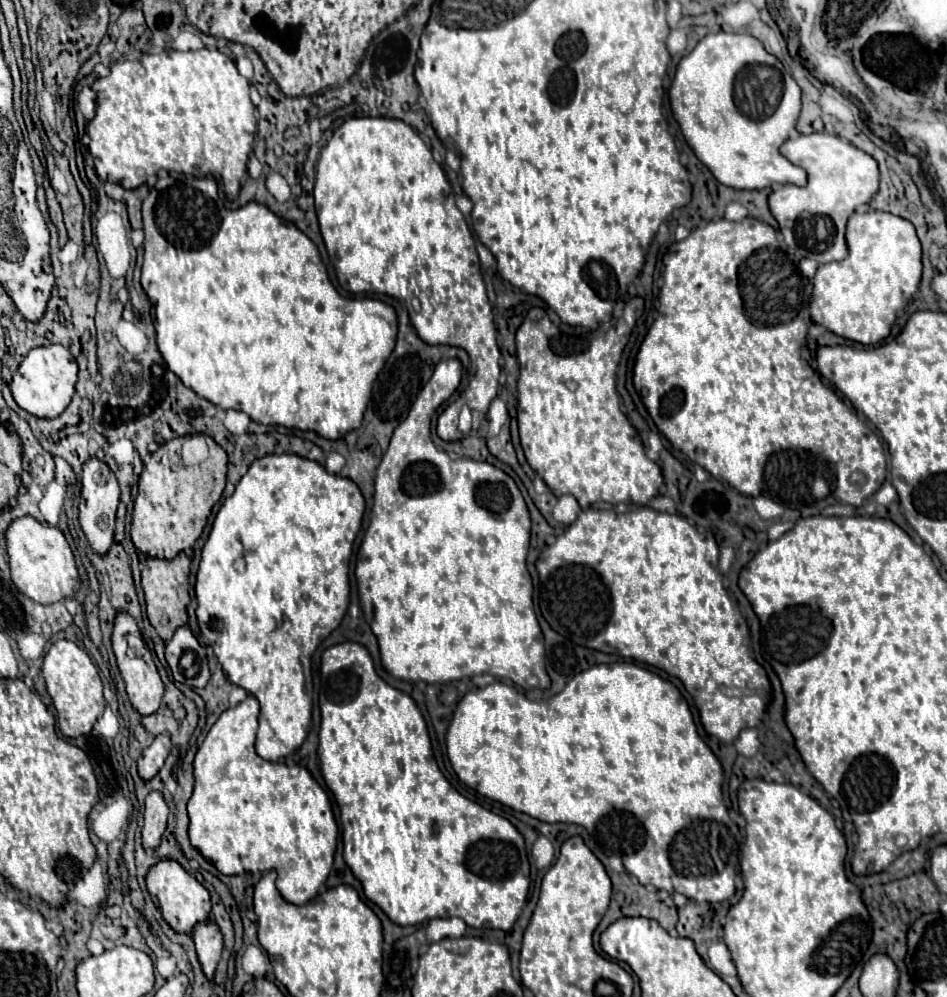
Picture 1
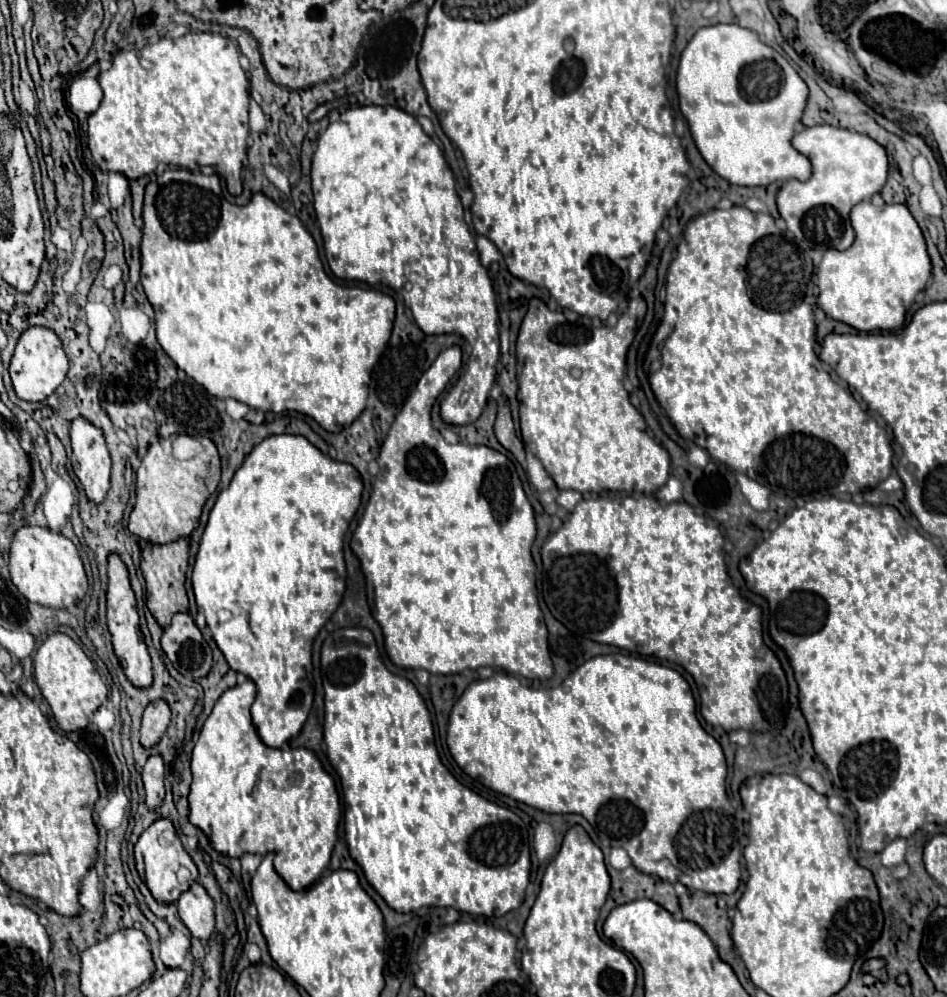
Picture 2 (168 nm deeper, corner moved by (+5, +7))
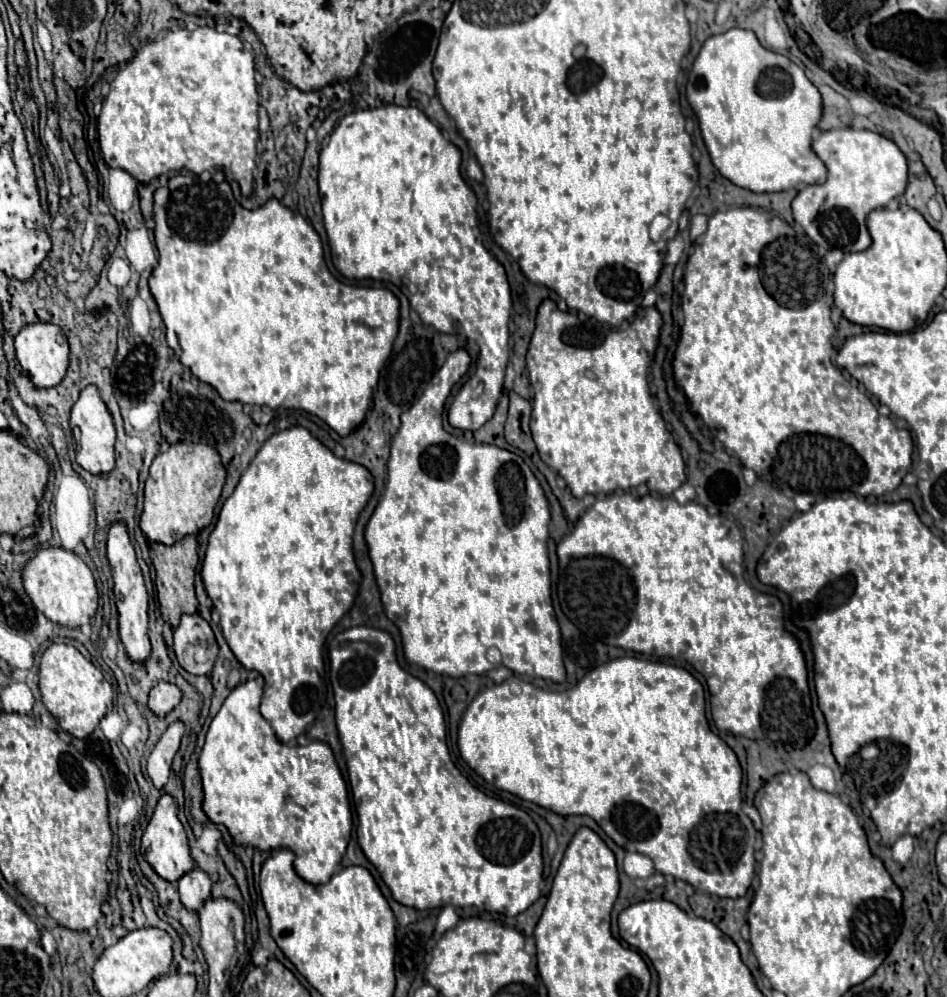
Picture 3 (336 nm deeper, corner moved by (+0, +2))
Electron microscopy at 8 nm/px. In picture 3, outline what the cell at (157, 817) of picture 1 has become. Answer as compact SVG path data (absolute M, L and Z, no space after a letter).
M180 721L172 723L166 729L166 733L160 737L154 751L148 757L148 767L146 769L148 769L148 775L150 775L156 789L162 789L168 781L172 759L174 759L178 747L180 747L182 733L184 733L184 725L180 725Z

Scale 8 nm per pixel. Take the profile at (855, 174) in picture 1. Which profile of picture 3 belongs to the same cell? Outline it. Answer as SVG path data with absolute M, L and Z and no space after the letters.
M832 129L822 131L812 141L814 153L828 169L824 185L806 185L792 201L792 217L804 233L824 249L840 249L844 253L864 251L872 239L866 229L866 215L874 209L886 207L894 197L906 189L908 167L904 153L884 135L872 131Z

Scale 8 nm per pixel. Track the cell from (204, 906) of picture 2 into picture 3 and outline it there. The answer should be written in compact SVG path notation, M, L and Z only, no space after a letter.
M198 867L192 873L188 873L188 877L182 877L178 881L178 891L180 891L182 905L190 911L196 911L196 913L210 899L210 889L212 889L210 877Z

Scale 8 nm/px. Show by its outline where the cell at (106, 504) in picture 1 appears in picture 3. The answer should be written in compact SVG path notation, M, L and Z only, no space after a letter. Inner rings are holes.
M94 385L86 387L80 393L80 399L74 403L72 415L70 415L70 427L76 433L76 463L94 475L110 473L114 469L116 429L112 423L112 415L108 413L108 409L106 409L104 401L100 399L98 389ZM78 431L80 431L80 435L78 435Z

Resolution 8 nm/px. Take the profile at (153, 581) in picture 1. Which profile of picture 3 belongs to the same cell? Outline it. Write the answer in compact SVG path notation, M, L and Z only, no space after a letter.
M188 535L182 541L170 545L170 547L160 545L160 543L152 543L152 547L150 547L152 565L156 569L156 581L154 583L156 583L156 589L158 589L162 619L168 621L172 627L178 627L182 611L190 609L190 613L196 613L196 607L198 607L198 601L196 601L196 595L194 595L194 575L196 575L196 567L198 567L198 551L196 549L198 549L198 545L196 545L194 535Z

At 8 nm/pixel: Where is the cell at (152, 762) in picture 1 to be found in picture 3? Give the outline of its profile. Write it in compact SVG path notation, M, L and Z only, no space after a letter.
M158 683L154 685L152 693L150 693L150 701L148 701L148 709L156 715L156 717L166 717L178 703L180 703L180 689L176 689L176 685L168 685L168 683Z

